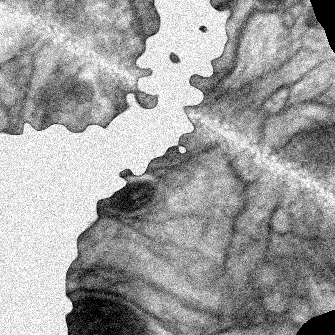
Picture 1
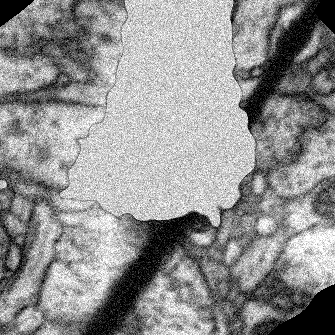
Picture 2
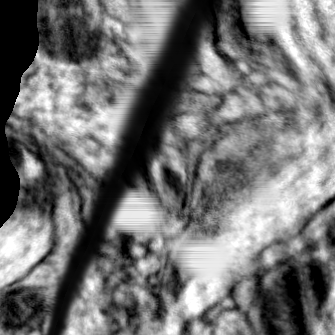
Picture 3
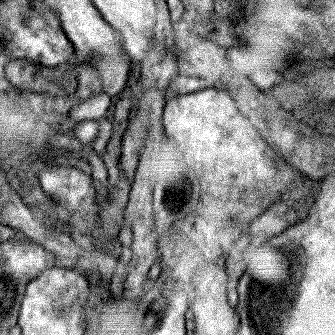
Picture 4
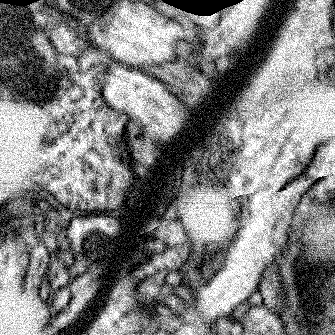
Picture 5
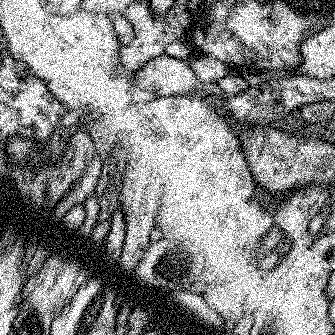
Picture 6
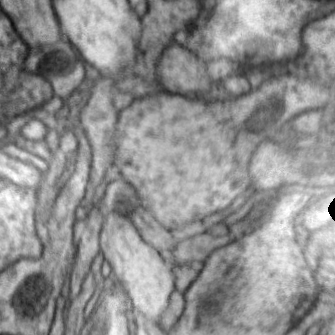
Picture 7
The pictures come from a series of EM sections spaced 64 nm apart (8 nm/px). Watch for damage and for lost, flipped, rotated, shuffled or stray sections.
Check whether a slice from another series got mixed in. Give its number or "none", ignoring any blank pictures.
none

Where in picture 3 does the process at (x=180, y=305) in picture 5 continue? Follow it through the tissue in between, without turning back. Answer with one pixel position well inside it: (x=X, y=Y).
(x=146, y=300)

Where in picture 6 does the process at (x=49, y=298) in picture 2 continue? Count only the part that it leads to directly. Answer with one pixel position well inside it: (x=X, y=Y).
(x=170, y=77)

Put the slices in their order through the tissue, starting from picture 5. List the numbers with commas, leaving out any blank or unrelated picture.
5, 3, 2, 1, 4, 6, 7

